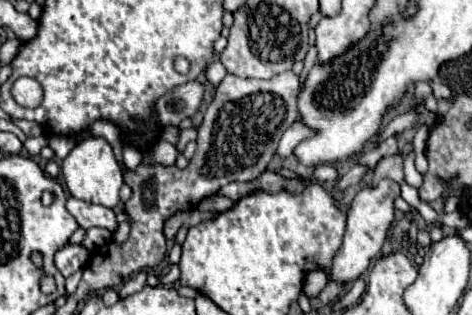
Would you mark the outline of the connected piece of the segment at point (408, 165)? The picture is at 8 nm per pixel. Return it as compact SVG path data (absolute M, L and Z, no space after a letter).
M409 151L407 155L403 155L403 171L405 171L405 181L409 183L409 185L413 185L413 187L421 187L421 183L423 183L423 175L419 175L417 173L417 169L415 169L415 165L413 165L413 161L415 161L415 151Z

